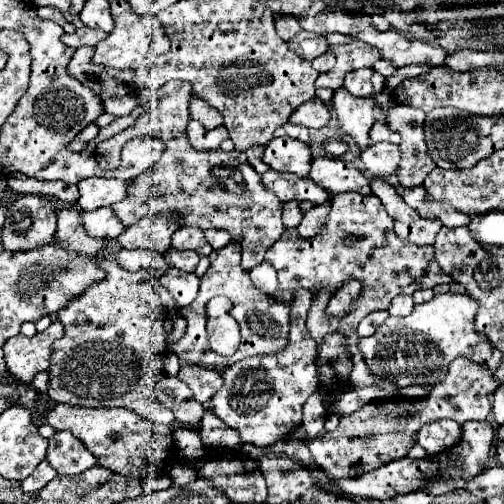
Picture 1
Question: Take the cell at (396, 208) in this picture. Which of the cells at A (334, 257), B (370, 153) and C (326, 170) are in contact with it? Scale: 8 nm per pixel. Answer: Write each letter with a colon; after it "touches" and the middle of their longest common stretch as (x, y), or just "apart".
A: touches (384, 207)
B: touches (377, 177)
C: touches (369, 184)

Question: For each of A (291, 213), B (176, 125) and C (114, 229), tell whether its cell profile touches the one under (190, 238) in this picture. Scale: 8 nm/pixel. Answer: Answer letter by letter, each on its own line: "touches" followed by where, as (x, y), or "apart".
A: apart
B: touches (194, 226)
C: apart

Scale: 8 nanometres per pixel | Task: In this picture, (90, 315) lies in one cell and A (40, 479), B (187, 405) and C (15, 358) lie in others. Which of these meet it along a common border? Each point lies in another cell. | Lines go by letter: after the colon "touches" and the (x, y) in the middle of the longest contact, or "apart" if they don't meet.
A: apart
B: touches (160, 401)
C: touches (55, 340)

